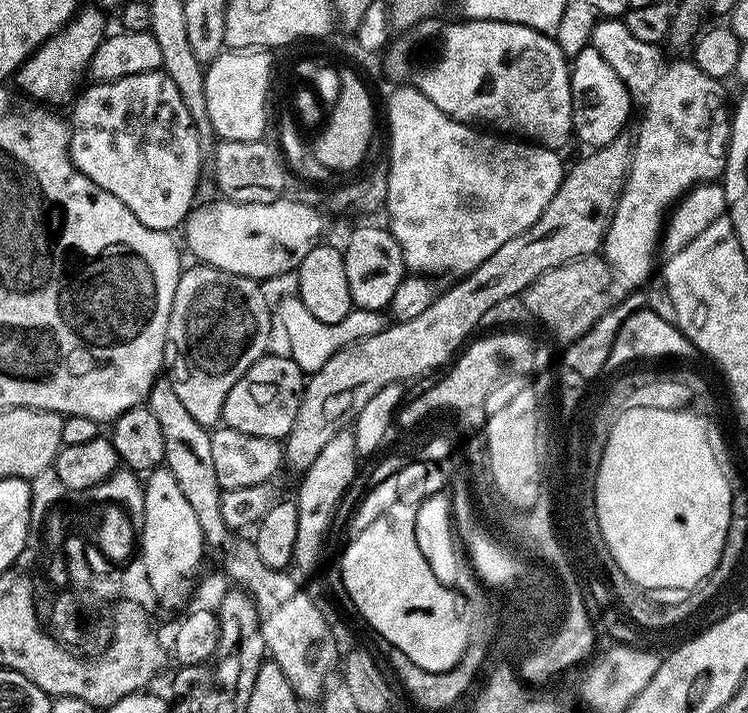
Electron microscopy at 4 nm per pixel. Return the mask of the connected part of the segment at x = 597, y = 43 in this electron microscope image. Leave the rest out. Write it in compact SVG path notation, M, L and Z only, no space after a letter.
M604 18L596 25L592 32L590 41L591 47L598 50L598 54L602 54L602 58L606 58L606 62L610 66L614 66L614 74L618 74L618 78L622 78L622 82L626 86L626 90L632 95L633 105L641 112L640 121L636 124L636 132L634 131L634 143L632 146L632 161L628 167L628 177L624 183L624 193L618 198L616 209L612 212L612 220L608 224L608 233L604 235L602 245L602 255L611 266L612 271L629 286L637 286L636 284L644 284L652 276L652 267L658 264L658 245L662 240L662 233L666 227L666 217L669 215L670 209L679 201L680 197L685 196L691 188L695 188L698 184L710 184L719 181L724 175L724 167L728 161L728 137L732 135L732 125L730 123L730 100L724 97L725 85L721 81L710 78L708 74L702 74L702 70L698 70L698 66L692 63L691 59L684 60L668 60L664 61L664 56L660 53L661 49L655 44L647 44L646 42L638 42L638 38L634 38L634 34L630 34L630 30L624 25L623 19L620 18Z

